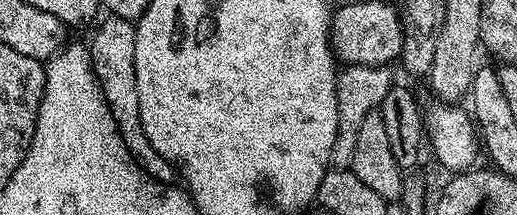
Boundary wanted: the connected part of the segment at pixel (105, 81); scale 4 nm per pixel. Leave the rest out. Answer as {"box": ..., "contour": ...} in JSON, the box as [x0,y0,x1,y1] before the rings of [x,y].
{"box":[89,16,178,185],"contour":[[[111,16],[107,18],[89,40],[92,66],[104,98],[115,117],[116,126],[123,136],[124,146],[141,166],[145,174],[151,175],[154,181],[174,185],[178,181],[178,173],[166,158],[159,156],[153,146],[152,137],[143,132],[142,120],[139,116],[138,81],[135,80],[135,36],[136,27],[130,19]]]}

